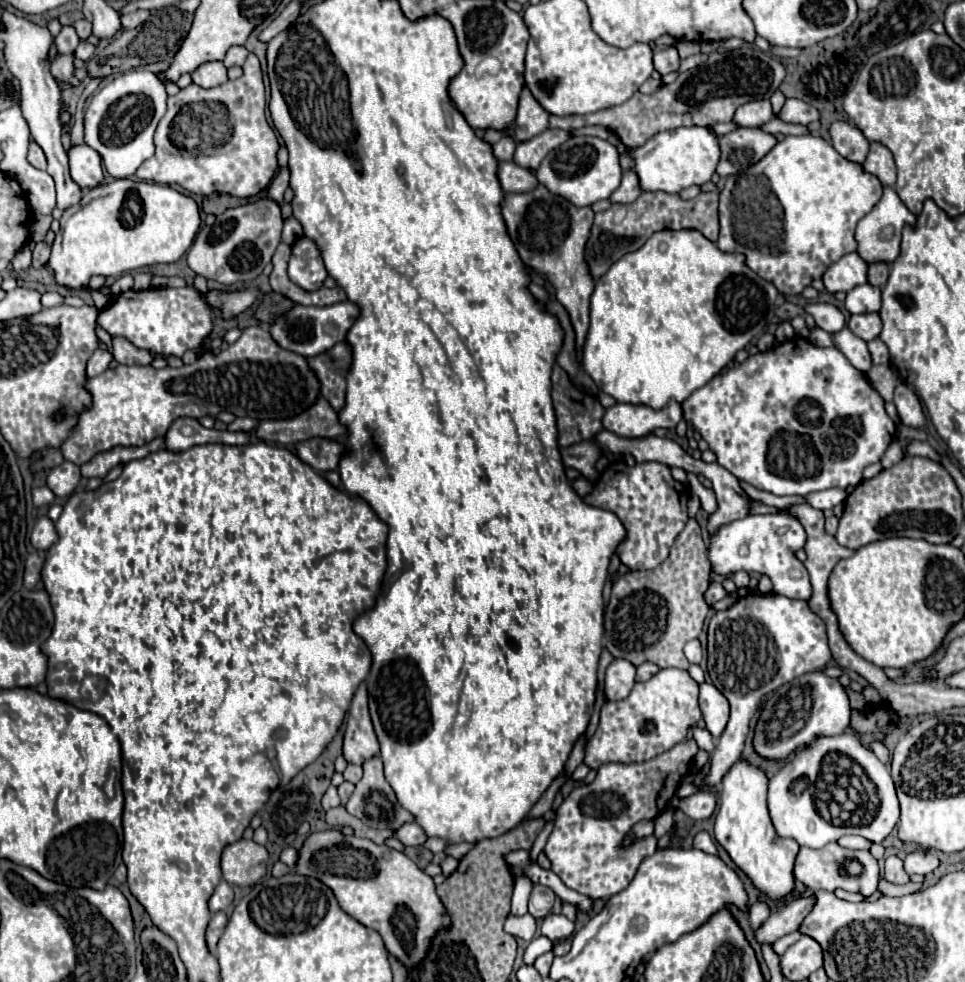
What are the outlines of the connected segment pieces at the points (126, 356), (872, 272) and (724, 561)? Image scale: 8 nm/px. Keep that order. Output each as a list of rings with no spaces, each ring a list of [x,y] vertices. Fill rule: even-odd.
[[[112,336],[112,354],[118,364],[140,364],[146,366],[152,362],[152,354],[148,350],[136,348],[132,342],[128,342],[122,336]]]
[[[876,262],[868,266],[868,282],[874,286],[884,286],[890,276],[890,264],[888,262]]]
[[[766,514],[766,516],[746,516],[742,520],[734,520],[718,528],[714,536],[710,536],[708,544],[708,560],[710,570],[720,576],[732,576],[740,570],[756,572],[768,576],[774,586],[774,594],[782,594],[788,598],[808,600],[810,598],[810,580],[804,564],[796,558],[796,552],[806,544],[804,526],[784,514]]]

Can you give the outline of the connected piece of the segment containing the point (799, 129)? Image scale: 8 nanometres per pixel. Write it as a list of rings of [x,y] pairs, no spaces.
[[[772,118],[768,120],[766,124],[760,126],[764,132],[770,132],[770,134],[794,134],[794,136],[802,136],[802,134],[808,134],[806,126],[800,126],[800,124],[786,124],[778,118]]]

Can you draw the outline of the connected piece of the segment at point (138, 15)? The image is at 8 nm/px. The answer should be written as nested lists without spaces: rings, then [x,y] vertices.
[[[136,10],[136,12],[132,12],[132,14],[124,14],[124,16],[122,16],[122,28],[124,28],[124,30],[136,28],[136,26],[144,24],[148,16],[150,16],[148,10]]]

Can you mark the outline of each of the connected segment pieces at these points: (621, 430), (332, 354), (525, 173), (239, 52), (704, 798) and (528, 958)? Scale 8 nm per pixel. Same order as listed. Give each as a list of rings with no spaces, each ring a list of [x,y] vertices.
[[[670,400],[662,410],[654,410],[644,404],[614,404],[606,410],[602,424],[606,430],[622,438],[640,438],[656,428],[674,430],[682,420],[682,406]]]
[[[342,342],[328,352],[322,352],[322,356],[308,358],[310,368],[314,368],[314,372],[318,372],[318,378],[322,380],[322,396],[332,404],[334,410],[340,410],[344,406],[346,372],[352,358],[350,354],[350,346]]]
[[[500,162],[498,178],[500,178],[500,184],[502,184],[504,192],[522,194],[522,192],[530,192],[538,186],[536,176],[530,170],[522,168],[514,162]]]
[[[232,46],[228,52],[226,52],[226,58],[224,58],[224,66],[230,68],[230,66],[242,66],[244,60],[248,56],[248,50],[244,46]]]
[[[698,792],[688,798],[678,798],[674,794],[670,800],[670,808],[678,808],[694,820],[704,820],[704,818],[712,816],[712,812],[716,808],[716,798],[712,792]]]
[[[538,936],[538,938],[534,938],[534,940],[528,944],[526,952],[524,952],[524,964],[526,964],[526,966],[532,966],[534,960],[536,960],[538,956],[542,956],[544,952],[550,952],[552,946],[554,946],[554,944],[552,944],[546,936]]]

